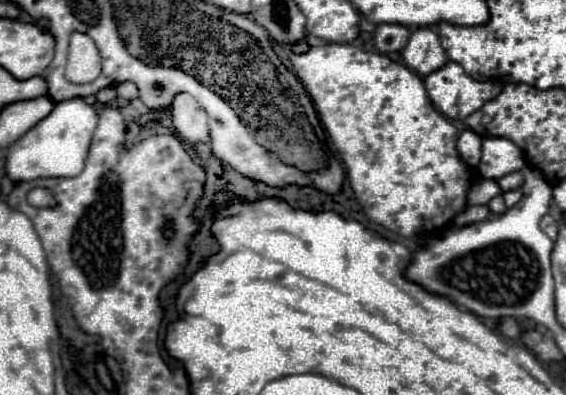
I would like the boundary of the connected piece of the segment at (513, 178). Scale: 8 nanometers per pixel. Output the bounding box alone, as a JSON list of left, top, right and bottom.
[498,171,524,191]

